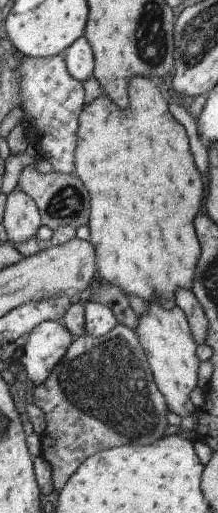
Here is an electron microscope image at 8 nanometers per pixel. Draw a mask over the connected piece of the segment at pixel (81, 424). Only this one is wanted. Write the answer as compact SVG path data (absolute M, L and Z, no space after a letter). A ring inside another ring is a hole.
M116 323L99 337L75 338L42 385L28 388L30 402L45 414L45 428L40 433L41 456L48 462L54 488L62 488L76 467L91 454L122 445L153 443L170 430L166 423L165 398L157 389L135 331Z

